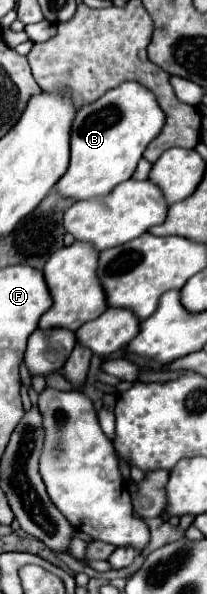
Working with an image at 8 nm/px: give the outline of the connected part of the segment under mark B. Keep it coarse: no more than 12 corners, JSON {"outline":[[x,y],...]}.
{"outline":[[122,82],[82,106],[56,190],[106,196],[132,178],[166,114]]}

